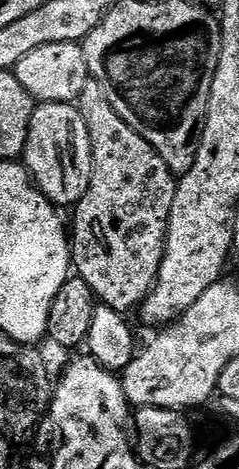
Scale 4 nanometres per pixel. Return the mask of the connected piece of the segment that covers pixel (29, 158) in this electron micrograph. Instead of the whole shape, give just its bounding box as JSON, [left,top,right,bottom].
[22,103,92,206]

